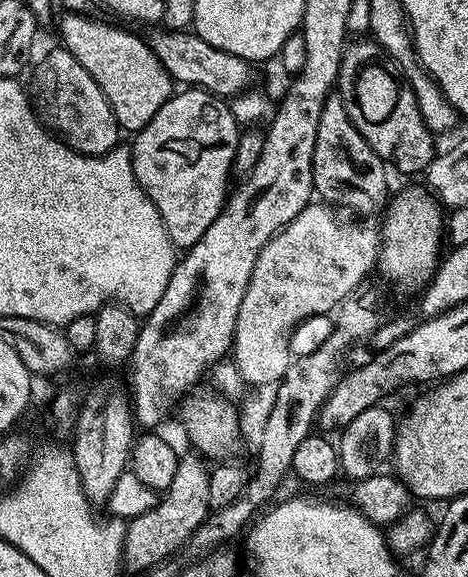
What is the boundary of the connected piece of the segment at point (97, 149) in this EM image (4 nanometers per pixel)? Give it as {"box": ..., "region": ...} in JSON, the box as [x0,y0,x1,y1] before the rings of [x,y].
{"box":[34,48,120,156],"region":[[[56,48],[39,62],[34,70],[34,90],[34,102],[42,122],[74,151],[102,156],[119,145],[120,129],[111,104],[70,51]]]}

